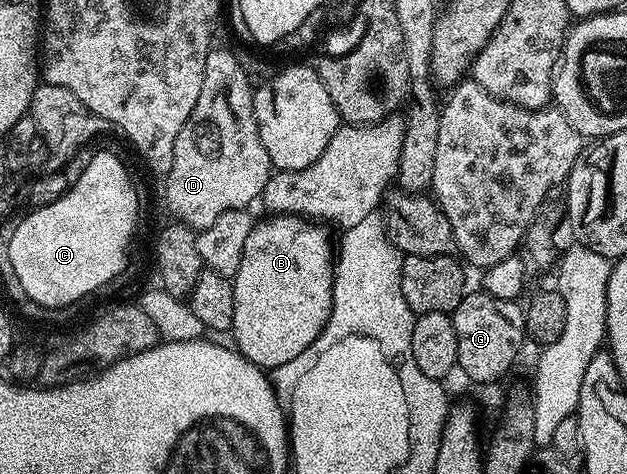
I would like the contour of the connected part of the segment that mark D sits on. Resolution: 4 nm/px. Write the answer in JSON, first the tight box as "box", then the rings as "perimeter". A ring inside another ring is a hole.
{"box":[165,47,273,230],"perimeter":[[[212,47],[205,58],[205,78],[201,82],[201,98],[189,114],[177,142],[173,146],[173,170],[165,173],[167,180],[167,208],[176,221],[188,224],[190,228],[202,230],[213,226],[221,214],[234,208],[246,209],[260,199],[273,174],[269,154],[261,142],[255,117],[255,93],[245,78],[234,51],[227,48]]]}

